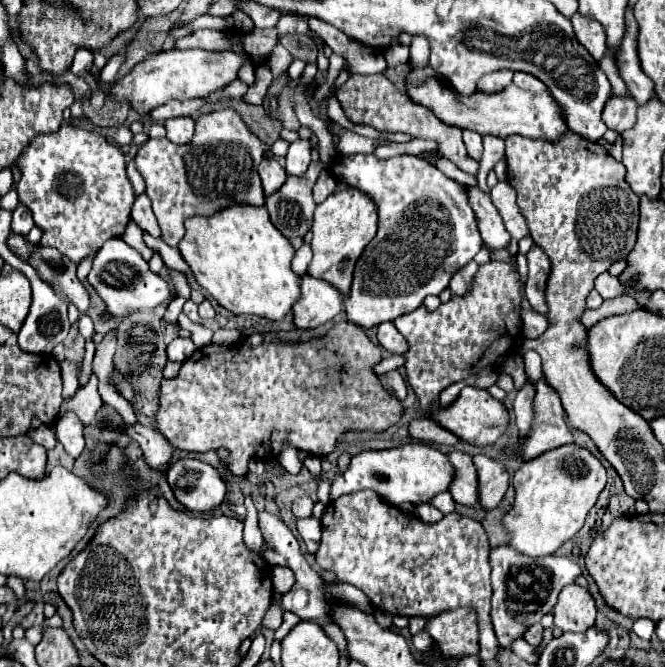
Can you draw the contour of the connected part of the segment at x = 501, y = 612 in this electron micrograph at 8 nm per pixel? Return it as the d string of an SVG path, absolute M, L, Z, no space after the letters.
M513 546L493 548L489 554L491 562L491 622L497 634L499 646L503 650L511 650L511 642L523 638L525 630L537 624L547 612L557 604L557 596L563 586L573 584L573 580L581 574L581 568L563 556L545 556L545 558L529 558Z

